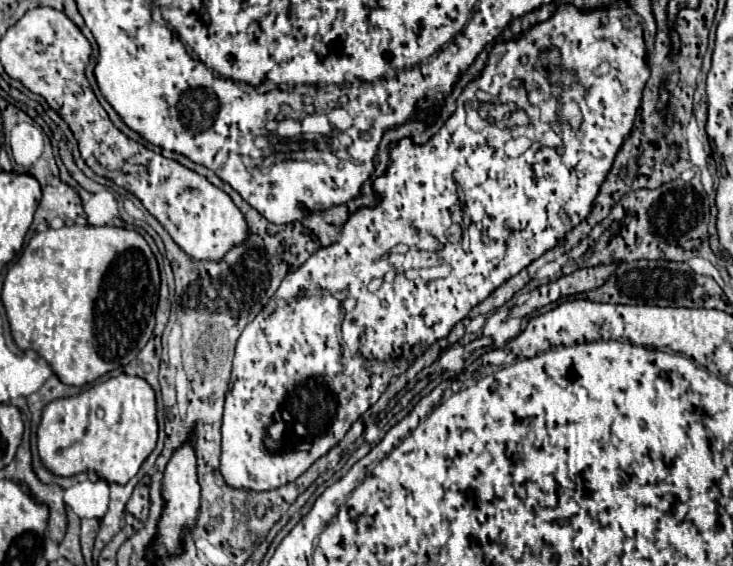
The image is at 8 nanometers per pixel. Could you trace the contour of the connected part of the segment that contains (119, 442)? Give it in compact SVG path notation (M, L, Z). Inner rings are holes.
M118 375L88 391L50 401L38 425L38 455L42 465L58 477L94 471L108 483L126 485L156 447L156 397L152 387L132 375Z

